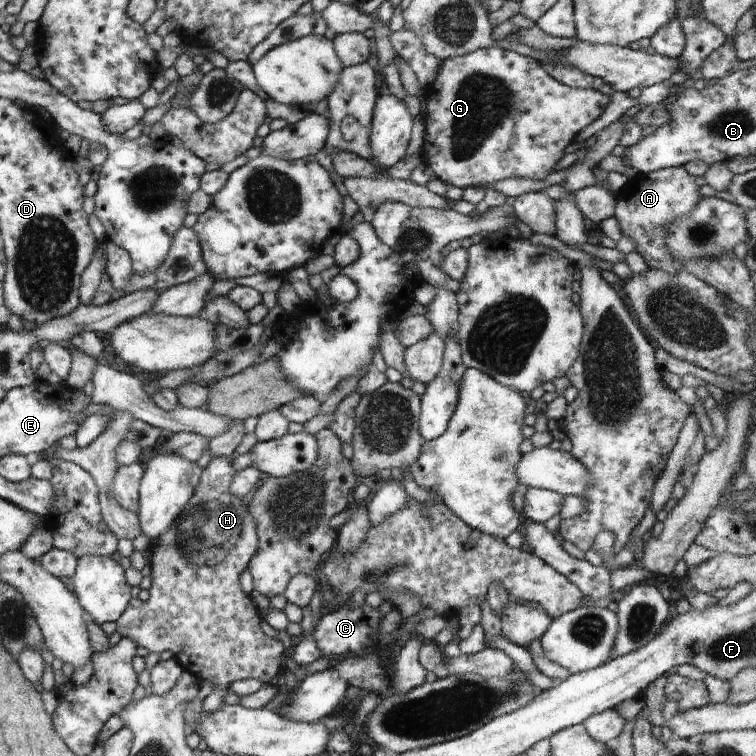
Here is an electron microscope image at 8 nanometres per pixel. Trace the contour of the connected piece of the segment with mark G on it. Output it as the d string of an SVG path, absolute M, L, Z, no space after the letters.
M482 48L466 56L458 56L452 59L446 59L440 62L436 79L424 91L426 98L426 110L424 111L424 123L426 126L426 139L422 144L420 152L423 163L434 171L434 175L444 183L451 184L461 189L469 187L478 187L482 184L491 186L493 183L505 180L506 178L530 178L531 180L544 180L546 176L554 173L554 168L558 166L558 162L565 156L564 150L574 142L574 138L579 132L600 118L606 108L611 103L611 98L598 90L569 88L564 84L554 80L544 72L544 68L540 63L528 56L522 56L512 50L504 50L503 48Z

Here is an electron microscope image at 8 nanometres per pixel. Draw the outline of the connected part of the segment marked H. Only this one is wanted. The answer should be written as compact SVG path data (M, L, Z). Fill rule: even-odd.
M222 456L212 458L208 466L202 469L195 494L182 508L177 522L172 522L172 526L153 541L156 550L149 562L152 568L150 598L146 602L132 599L116 622L121 637L130 638L134 644L146 648L150 653L161 654L169 650L183 671L190 672L199 681L209 680L214 683L215 687L204 700L204 712L214 712L224 706L224 698L232 682L254 678L262 680L264 686L275 683L286 660L286 649L282 642L263 634L260 627L262 619L250 596L240 587L240 574L248 569L260 542L256 520L250 514L250 508L242 498L230 492L235 474L232 461Z

